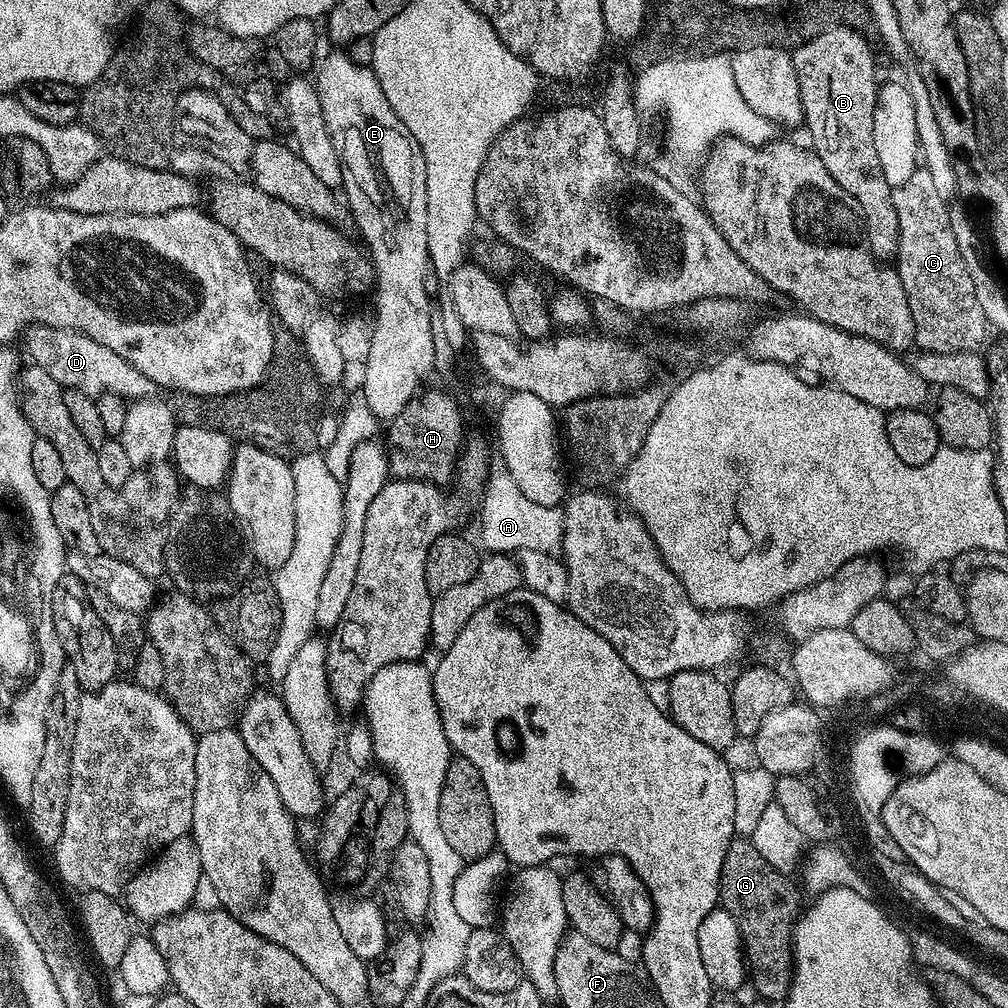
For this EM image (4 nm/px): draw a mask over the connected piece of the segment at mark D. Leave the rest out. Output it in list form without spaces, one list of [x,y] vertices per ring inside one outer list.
[[[49,324],[31,325],[23,335],[31,363],[60,384],[62,388],[72,388],[97,397],[103,392],[112,392],[135,402],[149,399],[156,390],[152,380],[146,378],[136,367],[115,354],[108,346],[94,342],[88,335],[64,327],[50,327]]]

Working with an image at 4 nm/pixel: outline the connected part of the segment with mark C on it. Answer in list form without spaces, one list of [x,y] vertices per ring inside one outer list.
[[[922,166],[917,167],[906,182],[892,189],[892,205],[898,216],[900,235],[894,267],[906,290],[910,314],[914,314],[915,347],[920,352],[974,352],[981,347],[984,335],[990,332],[986,314],[982,314],[982,305],[978,303],[978,294],[974,294],[970,270],[966,270],[958,242],[954,242],[952,212],[948,204]]]

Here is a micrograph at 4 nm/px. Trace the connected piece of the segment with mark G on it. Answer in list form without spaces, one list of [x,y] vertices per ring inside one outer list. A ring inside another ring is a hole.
[[[733,838],[726,850],[726,858],[722,862],[722,874],[720,875],[720,899],[719,903],[729,914],[736,919],[736,925],[740,931],[740,940],[744,943],[744,959],[746,972],[750,977],[750,984],[756,987],[756,992],[764,1000],[783,1001],[788,995],[788,987],[792,985],[792,934],[794,925],[802,911],[800,896],[796,888],[791,884],[785,873],[774,870],[758,854],[758,850],[752,845],[751,839]]]

